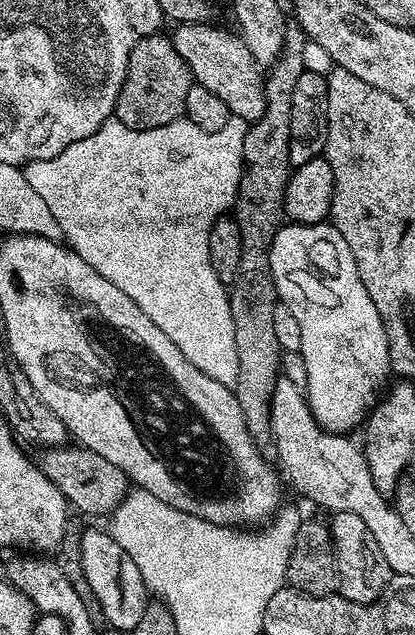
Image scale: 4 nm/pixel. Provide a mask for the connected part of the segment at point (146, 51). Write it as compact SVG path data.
M163 33L146 35L137 41L137 45L133 45L129 53L127 76L115 106L114 118L126 123L129 129L138 131L169 125L184 114L185 97L189 97L192 83L191 67L185 65L170 37Z

